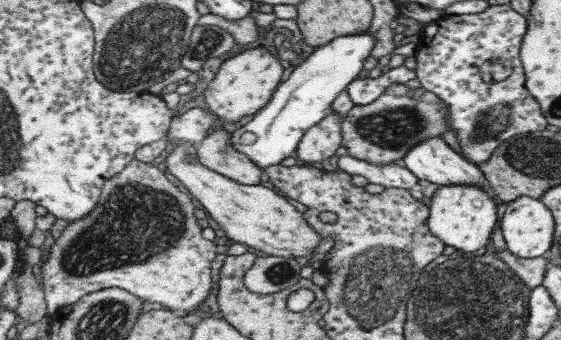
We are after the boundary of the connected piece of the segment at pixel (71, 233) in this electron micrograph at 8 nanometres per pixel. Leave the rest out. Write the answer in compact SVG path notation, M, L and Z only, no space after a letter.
M133 160L127 168L118 173L117 176L113 176L110 180L106 181L104 190L102 191L101 201L97 207L89 216L84 217L81 220L70 222L69 225L61 231L60 236L55 239L54 244L48 251L48 258L42 264L42 283L44 292L46 293L46 300L48 301L48 313L50 317L56 313L58 309L62 307L77 303L82 297L89 295L93 292L101 291L102 289L109 288L123 288L134 293L137 297L140 297L143 301L149 303L160 303L165 309L173 310L176 313L195 313L197 307L209 297L211 293L211 261L215 257L215 245L211 243L211 240L203 237L203 229L199 225L199 219L195 219L195 205L193 205L192 195L183 193L179 187L175 187L167 175L163 171L159 171L157 167L153 167L150 163Z

